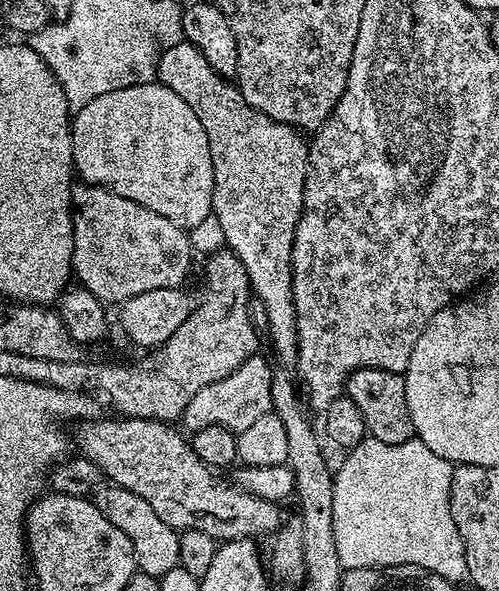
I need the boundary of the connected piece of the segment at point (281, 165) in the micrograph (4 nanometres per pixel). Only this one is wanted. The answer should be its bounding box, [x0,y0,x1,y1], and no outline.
[157,40,310,364]

